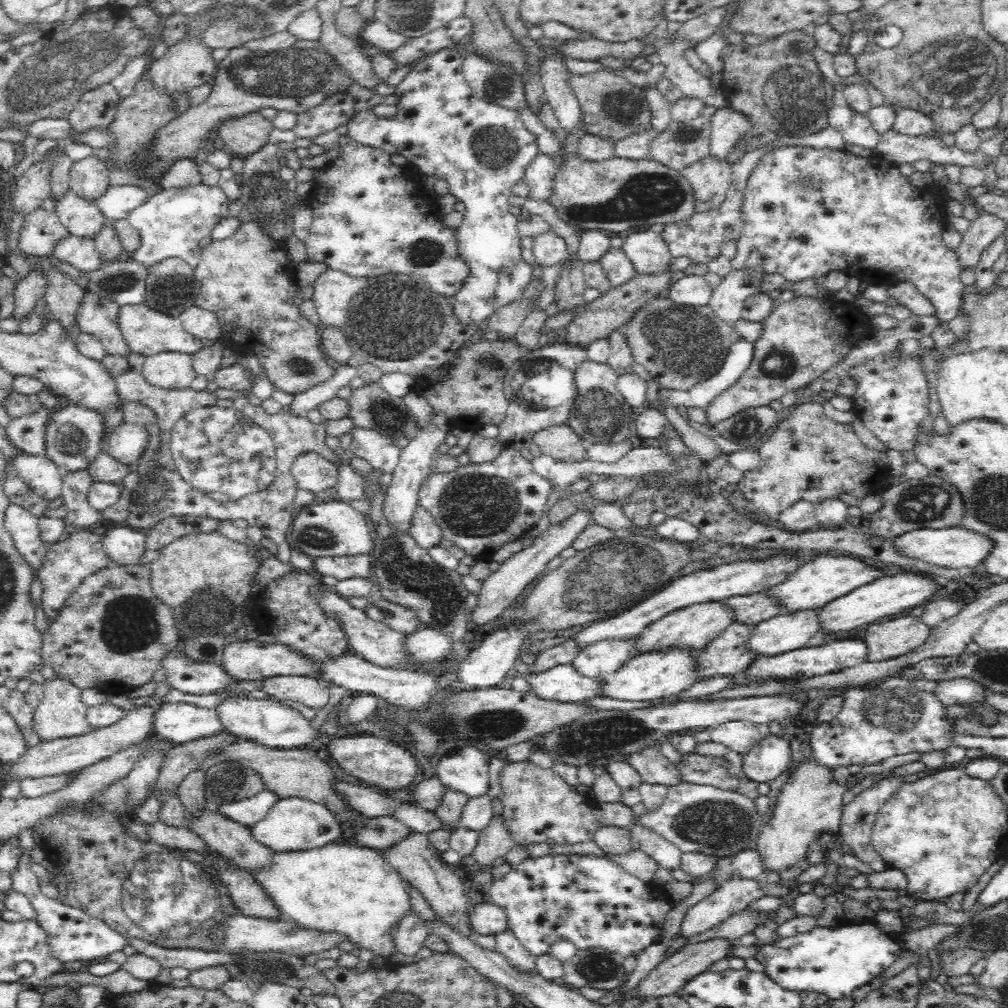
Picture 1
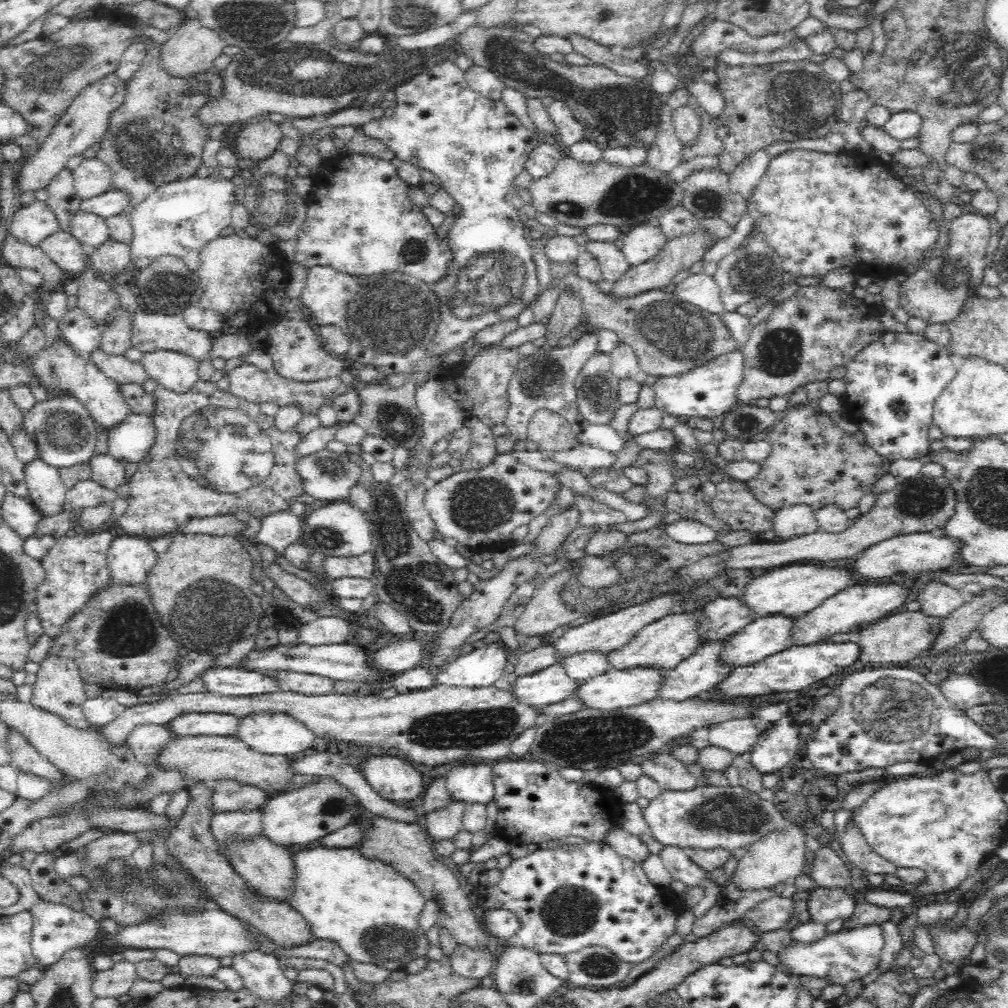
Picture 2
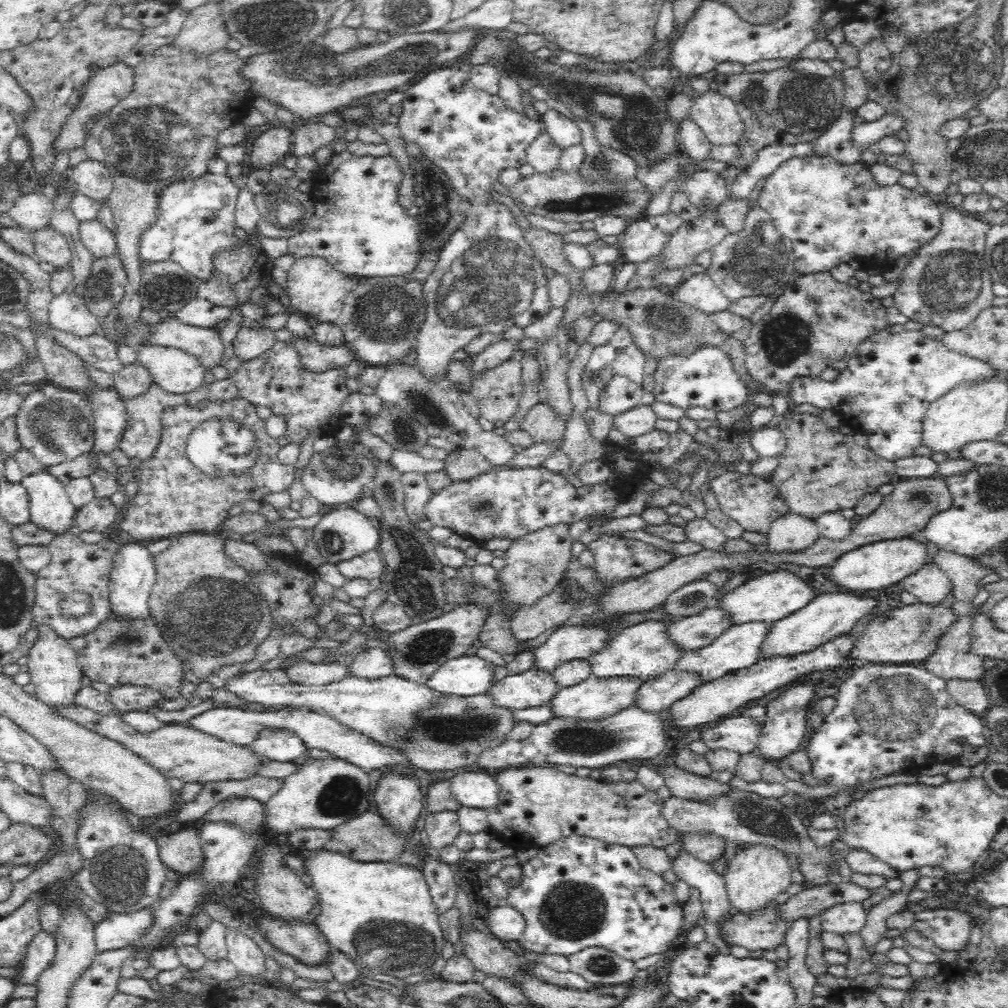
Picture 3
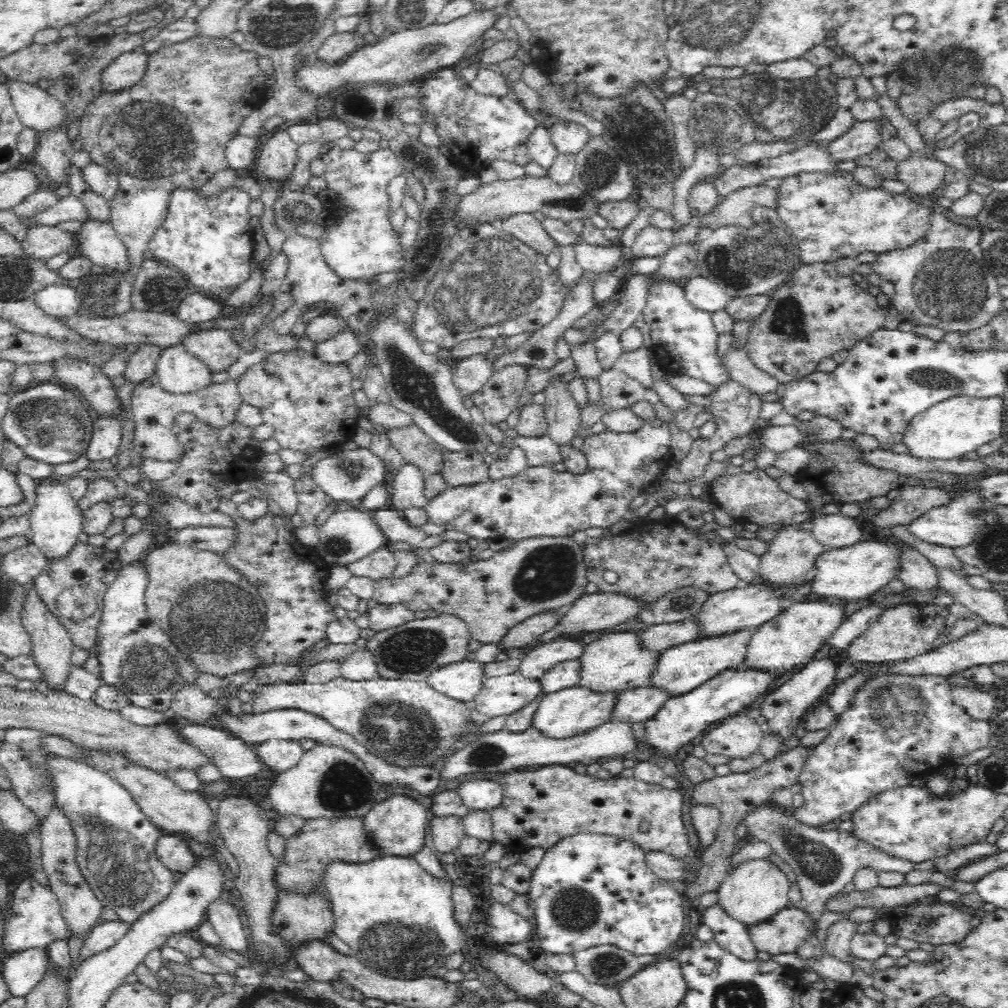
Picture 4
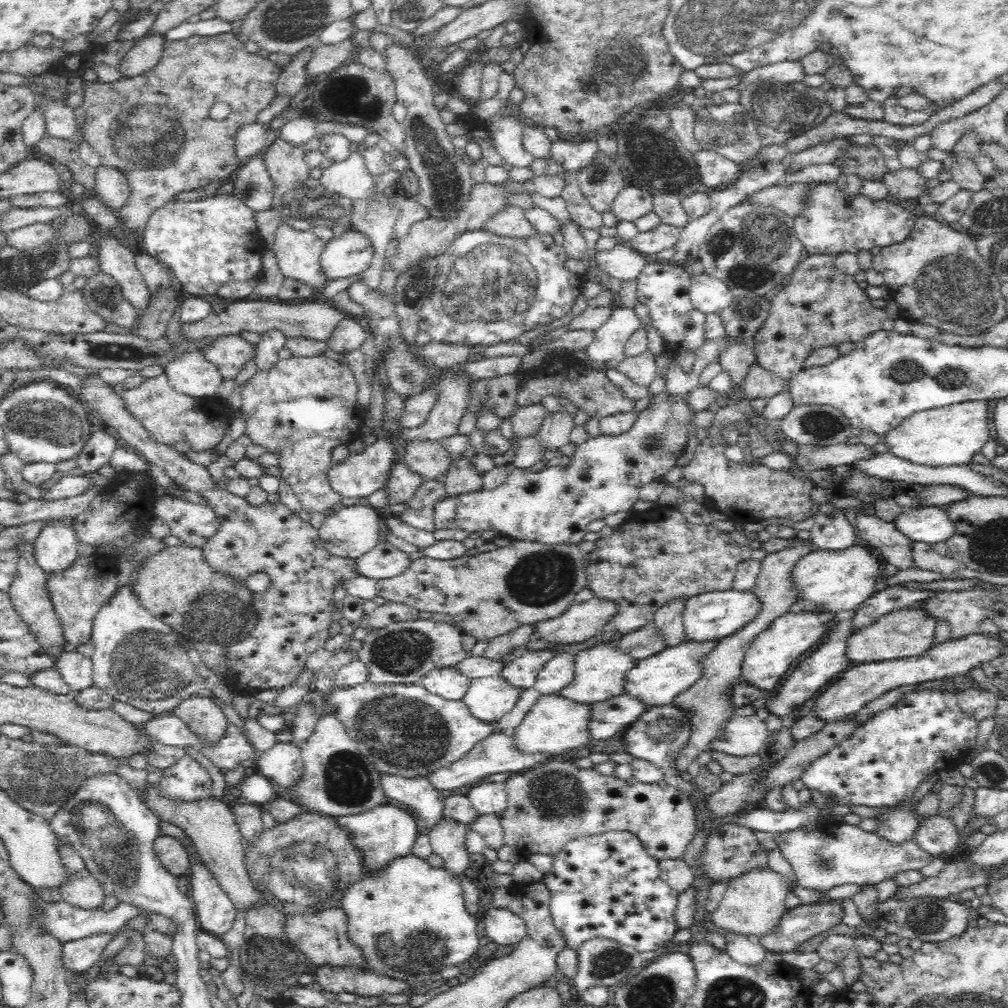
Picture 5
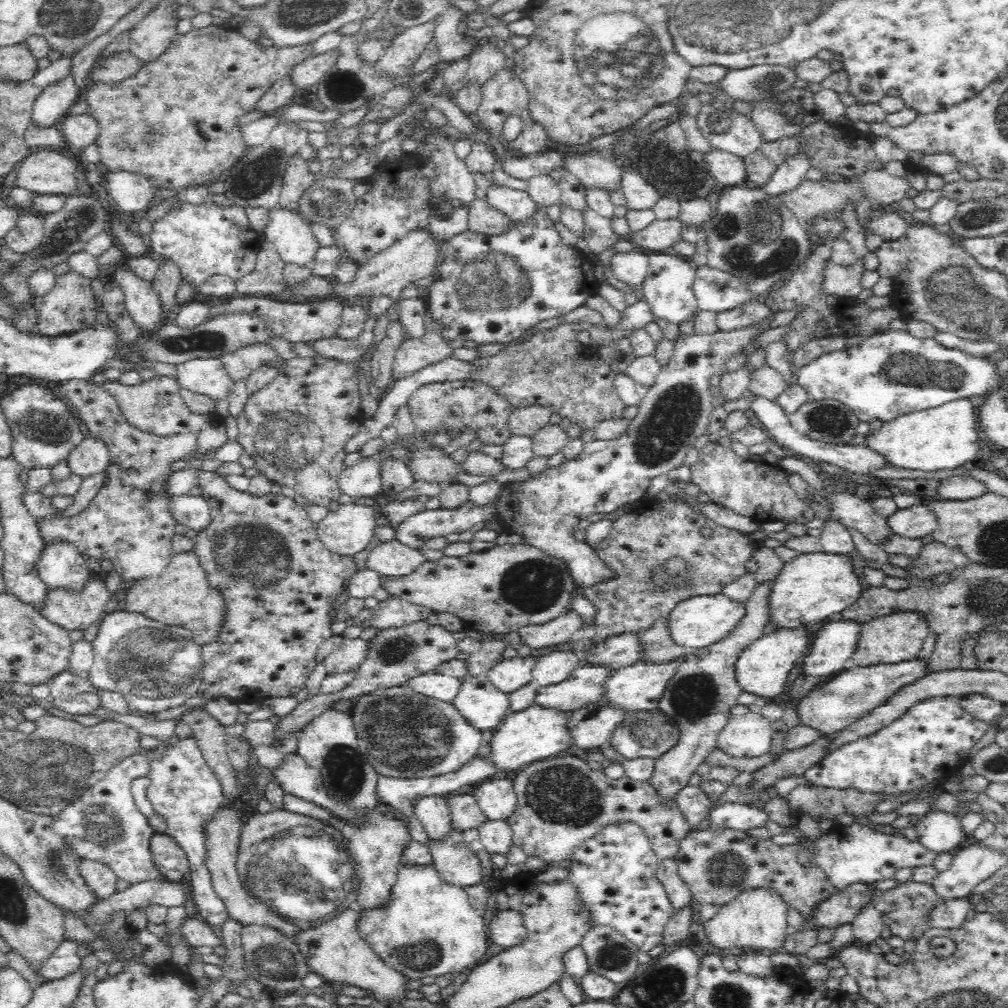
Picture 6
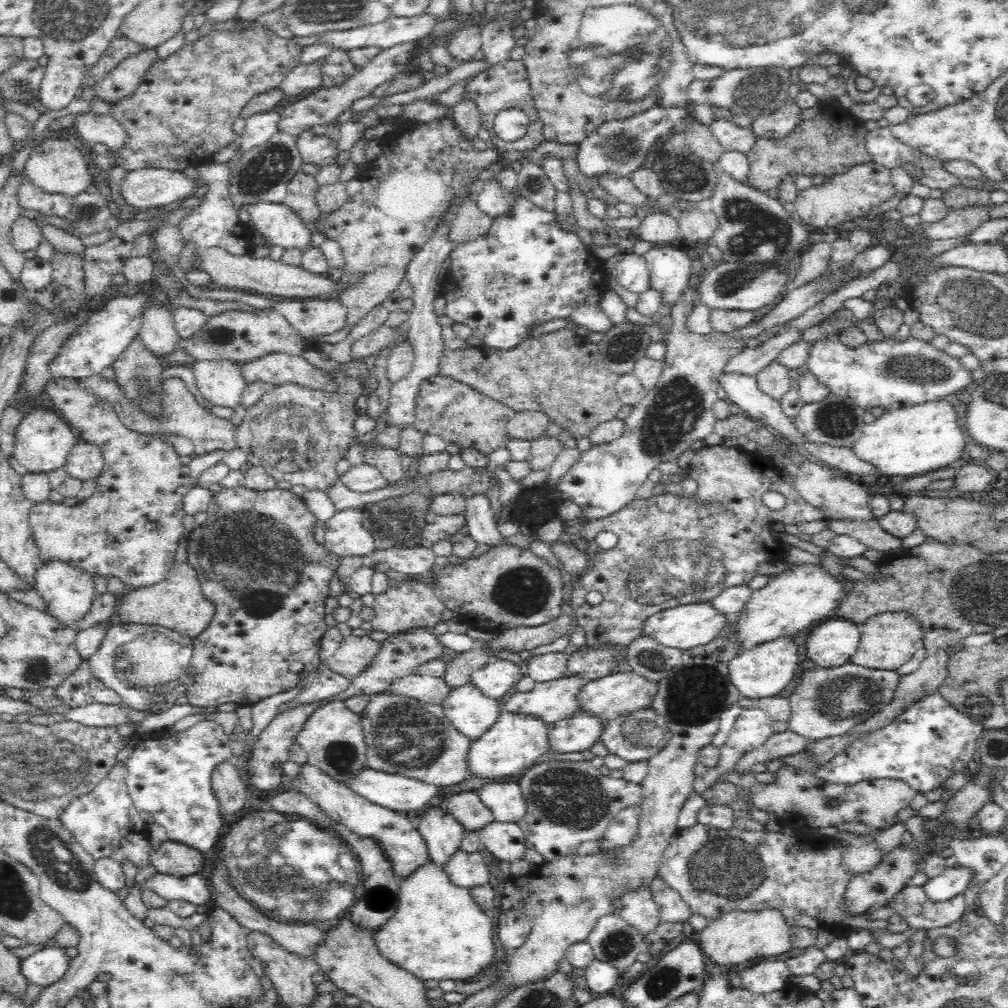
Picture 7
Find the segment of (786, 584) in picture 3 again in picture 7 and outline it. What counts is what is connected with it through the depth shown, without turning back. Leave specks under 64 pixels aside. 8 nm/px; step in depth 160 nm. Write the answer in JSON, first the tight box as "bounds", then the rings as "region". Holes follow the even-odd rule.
{"bounds":[639,601,729,651],"region":[[[712,601],[690,603],[652,613],[643,621],[642,632],[639,635],[654,638],[656,642],[668,648],[687,651],[690,648],[708,644],[708,642],[712,642],[715,638],[720,638],[729,617],[718,612],[714,605],[712,605]]]}

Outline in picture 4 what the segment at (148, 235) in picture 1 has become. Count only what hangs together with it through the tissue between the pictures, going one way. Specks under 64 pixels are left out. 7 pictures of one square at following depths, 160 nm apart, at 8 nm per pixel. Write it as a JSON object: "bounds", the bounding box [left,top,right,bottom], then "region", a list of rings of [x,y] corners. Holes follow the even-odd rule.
{"bounds":[147,184,254,295],"region":[[[234,184],[217,196],[204,197],[198,190],[178,187],[169,198],[169,205],[163,222],[155,229],[154,237],[147,245],[147,258],[176,268],[195,289],[203,295],[218,295],[221,292],[234,292],[239,284],[250,278],[250,264],[254,258],[253,228],[248,226],[252,217],[249,204],[252,199],[248,192]]]}

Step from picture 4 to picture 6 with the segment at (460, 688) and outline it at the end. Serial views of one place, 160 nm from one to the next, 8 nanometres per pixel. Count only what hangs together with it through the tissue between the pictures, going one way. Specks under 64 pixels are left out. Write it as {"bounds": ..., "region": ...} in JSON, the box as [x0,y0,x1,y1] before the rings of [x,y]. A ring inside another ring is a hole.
{"bounds":[406,671,461,703],"region":[[[430,671],[408,680],[406,686],[420,695],[426,695],[430,698],[450,703],[458,694],[461,681],[453,676]]]}

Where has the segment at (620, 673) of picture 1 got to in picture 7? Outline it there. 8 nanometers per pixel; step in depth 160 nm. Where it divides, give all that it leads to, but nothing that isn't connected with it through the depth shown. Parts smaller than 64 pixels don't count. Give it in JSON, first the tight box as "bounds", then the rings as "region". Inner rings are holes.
{"bounds":[467,711,551,778],"region":[[[508,711],[502,713],[479,740],[471,742],[467,752],[468,770],[484,778],[516,777],[516,774],[524,774],[524,770],[529,770],[540,756],[551,750],[548,726],[532,717],[514,715]]]}

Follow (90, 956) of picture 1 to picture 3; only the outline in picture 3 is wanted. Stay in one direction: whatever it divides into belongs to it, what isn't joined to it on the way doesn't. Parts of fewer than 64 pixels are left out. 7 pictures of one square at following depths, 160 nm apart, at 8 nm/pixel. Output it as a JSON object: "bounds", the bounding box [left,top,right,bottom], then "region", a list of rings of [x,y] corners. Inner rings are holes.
{"bounds":[14,929,56,986],"region":[[[44,929],[36,934],[19,965],[19,972],[14,979],[16,986],[35,984],[39,976],[53,963],[56,940],[56,936],[44,931]]]}

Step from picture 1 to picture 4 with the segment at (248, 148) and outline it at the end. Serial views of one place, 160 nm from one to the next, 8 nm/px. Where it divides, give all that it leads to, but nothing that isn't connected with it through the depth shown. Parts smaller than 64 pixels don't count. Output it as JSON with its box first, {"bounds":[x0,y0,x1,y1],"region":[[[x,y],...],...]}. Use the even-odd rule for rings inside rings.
{"bounds":[253,127,298,183],"region":[[[286,127],[275,129],[256,158],[253,174],[267,182],[286,183],[298,160],[297,147]]]}

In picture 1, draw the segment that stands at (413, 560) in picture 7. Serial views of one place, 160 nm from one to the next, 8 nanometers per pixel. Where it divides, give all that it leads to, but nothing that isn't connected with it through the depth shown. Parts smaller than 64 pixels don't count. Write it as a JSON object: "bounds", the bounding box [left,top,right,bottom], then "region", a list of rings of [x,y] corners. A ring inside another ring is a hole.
{"bounds":[312,553,372,580],"region":[[[368,553],[356,556],[321,556],[312,560],[314,573],[318,576],[334,576],[338,580],[367,578],[372,567]]]}

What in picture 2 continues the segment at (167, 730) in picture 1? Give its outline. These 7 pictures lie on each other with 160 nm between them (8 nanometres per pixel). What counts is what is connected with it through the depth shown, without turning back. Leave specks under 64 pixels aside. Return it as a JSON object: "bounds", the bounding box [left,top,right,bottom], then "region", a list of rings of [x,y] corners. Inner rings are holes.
{"bounds":[166,712,240,737],"region":[[[191,712],[180,714],[166,728],[174,736],[194,737],[194,736],[235,736],[238,730],[240,718],[230,714],[220,714],[216,712],[197,713]]]}

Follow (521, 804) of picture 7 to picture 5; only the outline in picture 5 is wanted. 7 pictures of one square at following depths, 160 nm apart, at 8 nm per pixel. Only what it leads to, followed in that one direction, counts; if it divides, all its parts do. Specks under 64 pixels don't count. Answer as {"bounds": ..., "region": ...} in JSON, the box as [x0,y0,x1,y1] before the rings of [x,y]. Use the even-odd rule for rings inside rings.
{"bounds":[467,782,508,815],"region":[[[480,782],[467,794],[479,815],[500,815],[508,806],[505,782]]]}

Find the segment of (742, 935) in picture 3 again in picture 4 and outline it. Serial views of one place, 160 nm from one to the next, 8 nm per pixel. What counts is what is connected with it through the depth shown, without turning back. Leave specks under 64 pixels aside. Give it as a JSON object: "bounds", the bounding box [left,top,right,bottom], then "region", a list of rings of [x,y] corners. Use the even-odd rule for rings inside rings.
{"bounds":[746,905,816,954],"region":[[[790,905],[778,911],[772,919],[754,926],[746,926],[752,943],[760,952],[792,954],[816,930],[816,919]]]}

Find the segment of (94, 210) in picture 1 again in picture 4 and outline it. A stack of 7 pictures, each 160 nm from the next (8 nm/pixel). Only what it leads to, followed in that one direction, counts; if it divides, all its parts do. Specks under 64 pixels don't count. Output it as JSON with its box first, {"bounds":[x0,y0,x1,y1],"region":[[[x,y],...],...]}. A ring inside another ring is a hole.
{"bounds":[77,220,128,275],"region":[[[109,220],[85,221],[77,237],[79,254],[90,260],[92,265],[106,266],[128,275],[128,251]]]}

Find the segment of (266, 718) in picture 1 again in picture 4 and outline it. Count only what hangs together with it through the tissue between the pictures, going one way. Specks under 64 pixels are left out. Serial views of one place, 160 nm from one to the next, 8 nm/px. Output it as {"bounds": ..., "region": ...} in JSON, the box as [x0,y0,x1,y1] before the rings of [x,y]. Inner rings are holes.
{"bounds":[256,739,304,775],"region":[[[269,739],[256,745],[258,759],[279,775],[296,767],[304,750],[298,741]]]}

